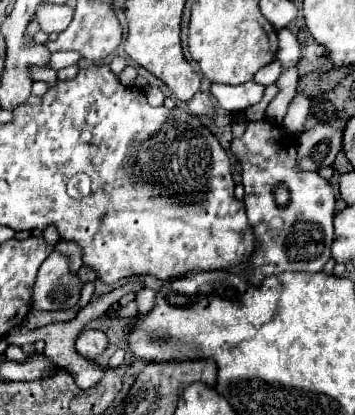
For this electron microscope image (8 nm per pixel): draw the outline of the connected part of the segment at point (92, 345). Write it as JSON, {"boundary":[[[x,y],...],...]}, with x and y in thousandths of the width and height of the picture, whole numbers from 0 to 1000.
{"boundary":[[[231,795],[214,814],[214,843],[225,858],[237,863],[254,863],[265,867],[270,858],[287,853],[287,843],[299,839],[304,819],[299,819],[299,805],[282,800],[282,795]]]}

